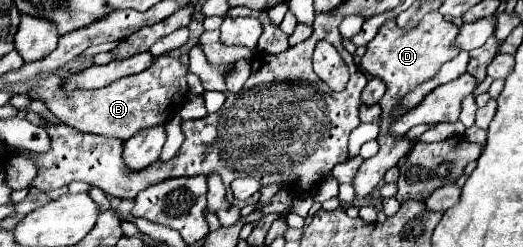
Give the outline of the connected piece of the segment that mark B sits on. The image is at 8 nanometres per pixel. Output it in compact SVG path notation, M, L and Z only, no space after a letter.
M161 55L155 57L153 65L143 73L123 77L107 87L91 91L71 91L63 93L61 83L71 75L69 73L51 73L47 75L31 93L31 99L41 99L65 125L71 125L79 131L99 133L107 137L119 137L127 141L131 135L141 129L163 123L175 109L175 105L189 93L187 73L189 67L183 65L177 57Z

